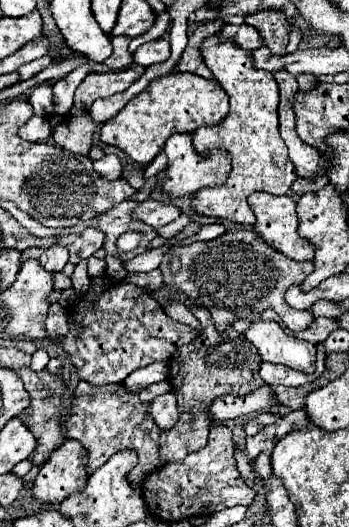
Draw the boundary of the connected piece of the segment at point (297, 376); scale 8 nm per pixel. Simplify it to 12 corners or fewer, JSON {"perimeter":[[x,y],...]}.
{"perimeter":[[318,343],[318,369],[302,373],[262,362],[260,377],[270,385],[298,387],[324,371],[324,347]]}

